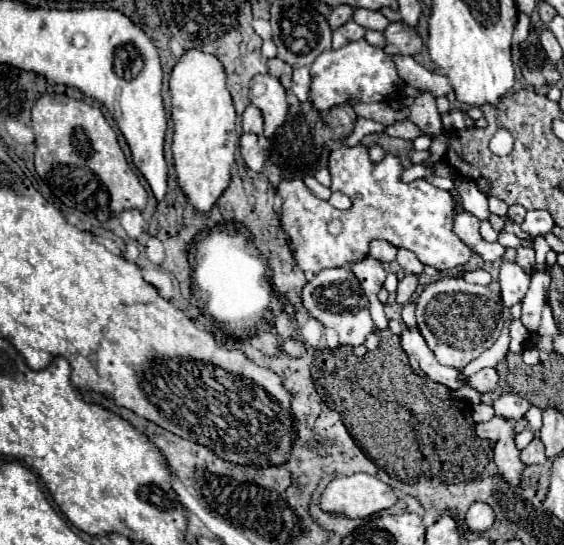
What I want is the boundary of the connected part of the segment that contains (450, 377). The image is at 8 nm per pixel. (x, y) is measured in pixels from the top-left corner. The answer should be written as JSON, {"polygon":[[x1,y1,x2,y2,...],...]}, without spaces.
{"polygon":[[404,327,400,341,402,341,404,353,408,355,408,365,414,373,432,379,434,383,442,383,448,389,460,389,464,385,468,385,468,381,460,379,460,369,444,367,436,361,432,351,428,351,428,345,426,345,422,333,418,331,418,327,414,327,414,329]]}

